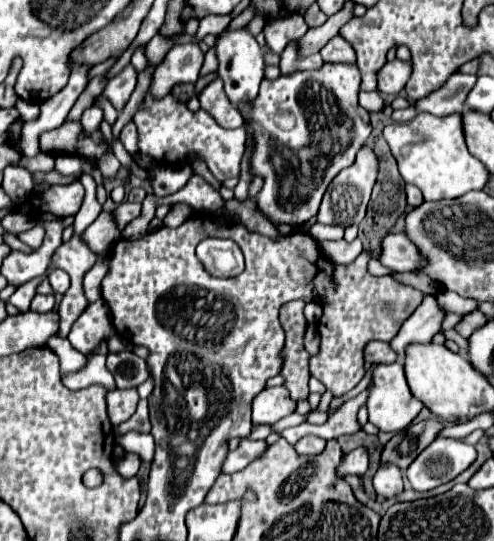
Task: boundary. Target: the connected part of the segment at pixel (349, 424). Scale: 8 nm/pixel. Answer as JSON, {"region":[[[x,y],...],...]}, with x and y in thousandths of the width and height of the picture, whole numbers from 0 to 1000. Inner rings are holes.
{"region":[[[733,723],[717,738],[704,738],[688,756],[680,756],[664,771],[664,778],[656,786],[632,786],[632,782],[619,778],[603,789],[587,789],[587,793],[567,797],[563,804],[575,808],[587,823],[595,823],[615,804],[644,804],[644,808],[656,808],[656,811],[684,811],[692,804],[717,804],[721,797],[729,797],[729,782],[721,774],[721,763],[741,745],[741,730],[745,726]]]}

